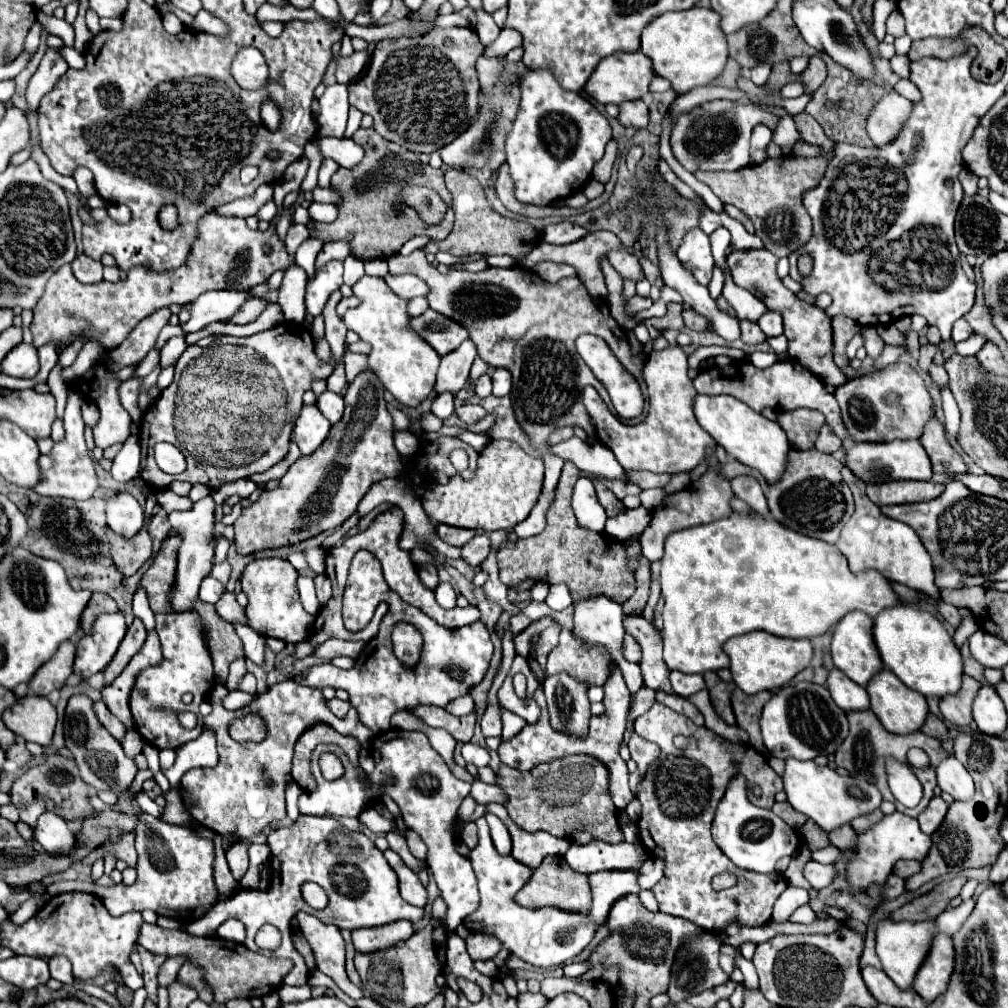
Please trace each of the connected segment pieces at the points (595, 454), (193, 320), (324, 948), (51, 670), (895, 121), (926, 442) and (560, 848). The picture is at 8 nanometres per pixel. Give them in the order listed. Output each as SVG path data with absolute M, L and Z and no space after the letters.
M572 436L572 438L568 438L568 440L560 442L560 444L554 444L550 448L550 452L554 456L560 456L564 462L576 464L580 470L588 472L590 476L626 480L624 478L624 470L620 468L620 464L614 458L614 454L606 446L602 446L600 442L596 442L590 448L584 440Z
M210 290L198 296L190 304L190 320L182 324L184 332L198 332L210 322L224 322L236 314L240 304L248 300L248 292L234 292L234 290Z
M296 912L296 920L300 926L300 932L308 940L314 958L316 958L316 968L330 976L344 994L348 994L352 1000L362 998L362 990L354 986L344 970L344 938L334 924L324 924L322 920L306 914L306 912Z
M70 640L62 642L56 656L52 656L46 664L42 664L42 668L38 668L38 672L28 682L30 692L38 696L48 696L52 690L62 688L68 676L72 674L74 656L76 656L76 646Z
M890 90L886 96L882 96L882 100L878 100L878 104L874 104L866 120L866 132L874 142L874 146L888 144L896 138L912 106L914 104L910 100L896 94L894 90Z
M930 420L930 424L926 426L920 442L926 448L936 474L942 474L942 472L964 474L964 472L968 472L962 456L944 438L944 430L942 430L938 420Z
M486 804L486 808L488 808L488 812L496 814L506 824L506 828L508 828L508 832L512 836L512 844L514 844L514 848L512 848L514 858L518 862L526 864L528 868L538 868L540 862L546 856L562 856L570 846L570 842L560 840L560 838L556 838L556 836L552 836L548 832L538 830L538 832L530 834L530 832L522 830L520 826L516 826L512 822L512 818L508 816L508 812L506 812L506 808L502 804Z

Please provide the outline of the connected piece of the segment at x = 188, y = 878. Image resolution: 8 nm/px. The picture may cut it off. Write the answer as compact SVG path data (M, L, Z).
M136 792L132 796L132 814L138 818L136 824L136 850L138 850L138 878L132 886L110 886L102 888L95 883L62 880L47 887L50 896L71 891L82 891L104 898L104 906L112 916L122 916L132 910L154 910L160 916L170 916L178 922L192 922L204 916L216 902L218 890L214 884L214 850L212 842L196 838L186 826L168 824L154 816L148 816L136 802Z

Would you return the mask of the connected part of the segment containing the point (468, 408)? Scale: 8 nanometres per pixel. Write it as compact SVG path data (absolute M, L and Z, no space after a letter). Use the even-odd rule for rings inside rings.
M462 404L456 408L456 414L458 418L464 422L464 424L474 424L478 420L482 420L486 416L486 410L482 406L474 406L474 404Z

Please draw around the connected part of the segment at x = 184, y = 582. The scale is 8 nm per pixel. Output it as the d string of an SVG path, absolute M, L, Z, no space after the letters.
M206 496L198 500L188 512L172 512L168 516L172 528L182 538L180 552L178 552L178 570L176 570L176 584L172 590L172 606L176 612L186 612L192 608L192 602L198 598L200 582L210 574L214 566L214 500L212 496Z

